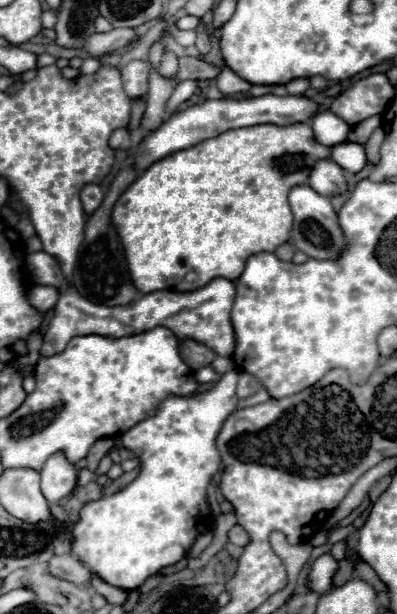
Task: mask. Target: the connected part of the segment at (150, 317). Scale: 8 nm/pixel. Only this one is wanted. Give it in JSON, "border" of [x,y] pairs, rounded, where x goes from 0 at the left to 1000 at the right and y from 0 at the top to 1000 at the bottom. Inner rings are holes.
{"border":[[[83,410],[68,417],[68,440],[88,463],[128,463],[149,469],[149,492],[139,498],[139,515],[123,528],[113,557],[103,564],[103,580],[139,580],[164,570],[179,550],[189,547],[270,547],[270,550],[315,550],[340,547],[365,537],[416,531],[441,541],[446,554],[486,550],[501,560],[526,564],[552,580],[582,580],[592,567],[592,544],[582,531],[582,498],[592,489],[592,463],[567,453],[531,456],[521,466],[486,476],[446,476],[446,472],[406,472],[360,479],[320,498],[249,498],[209,485],[194,469],[159,450],[149,430],[118,410]]]}

